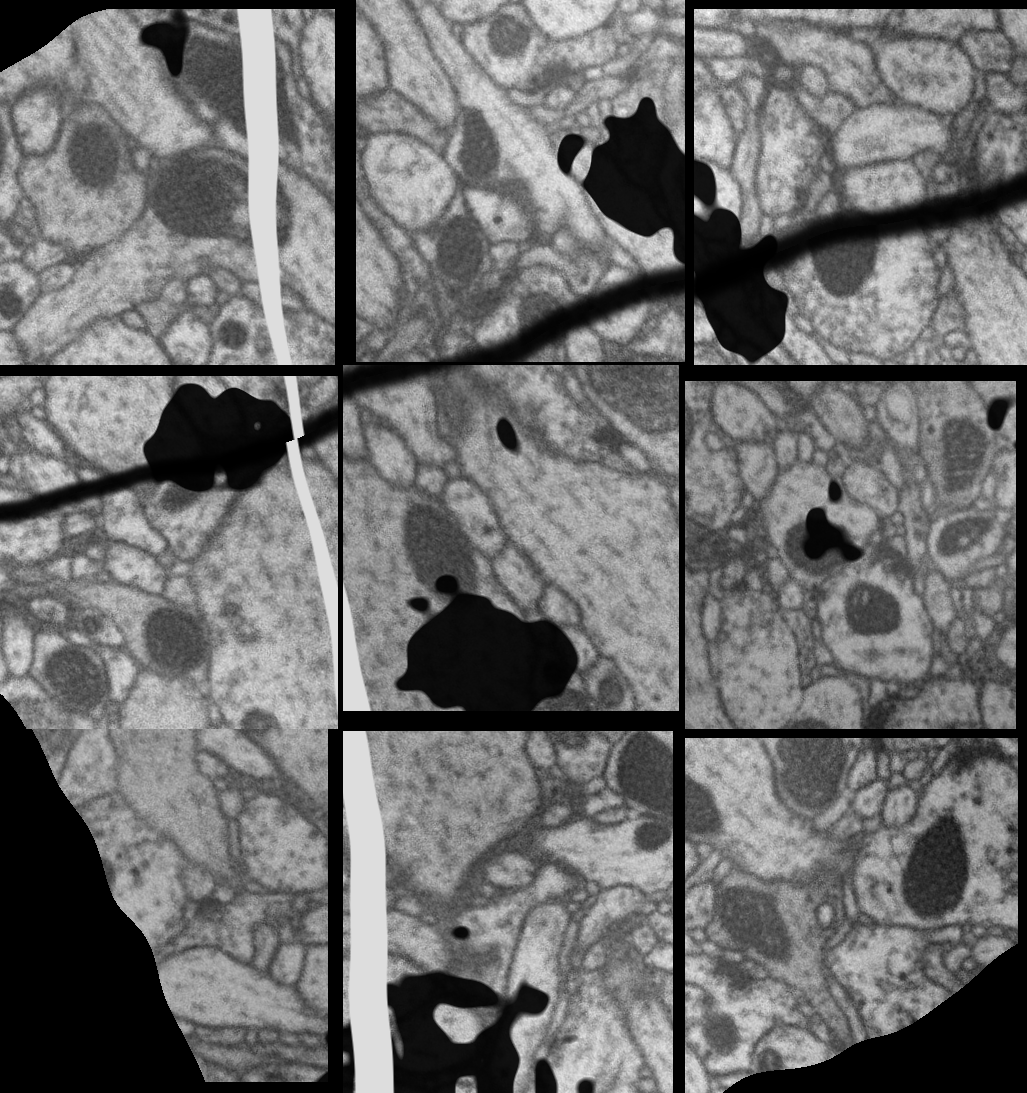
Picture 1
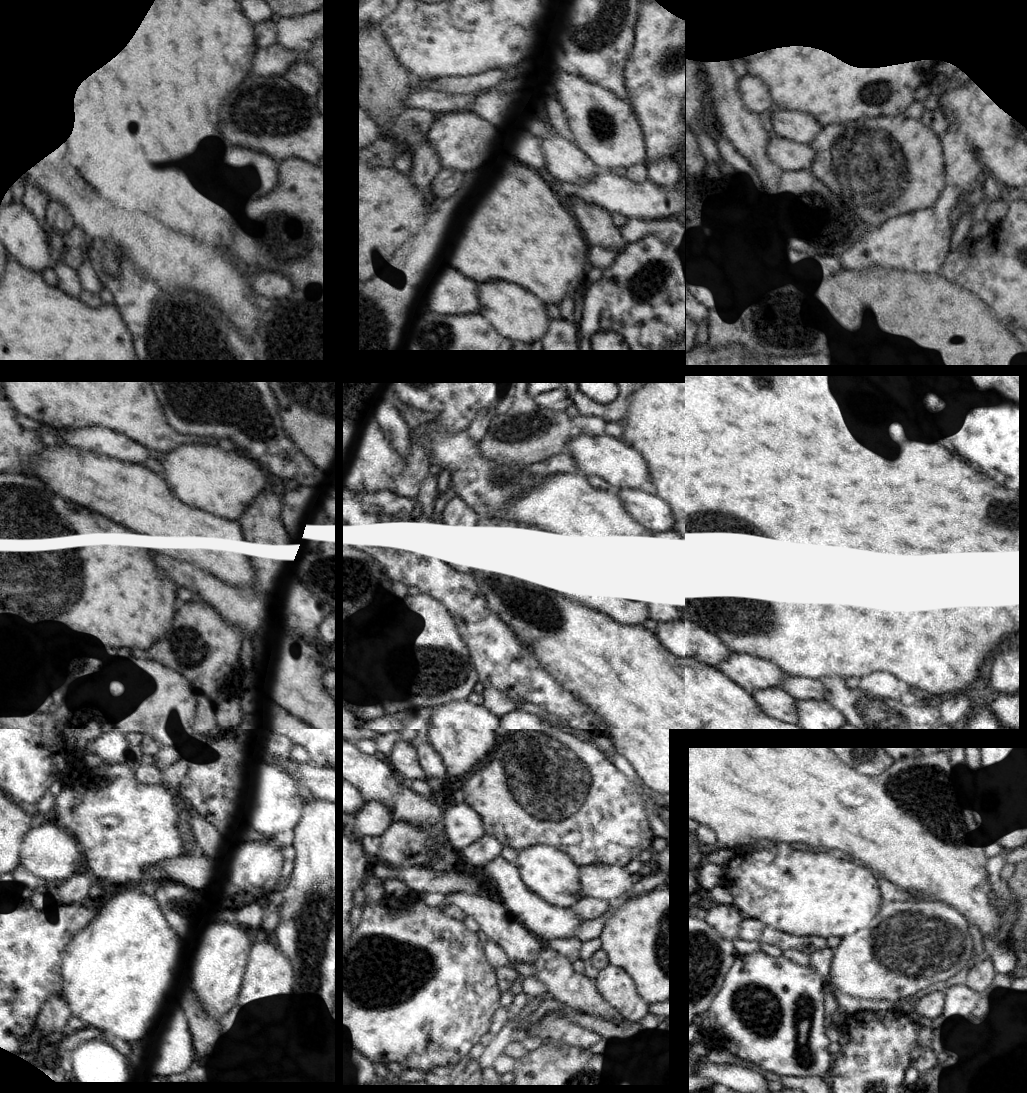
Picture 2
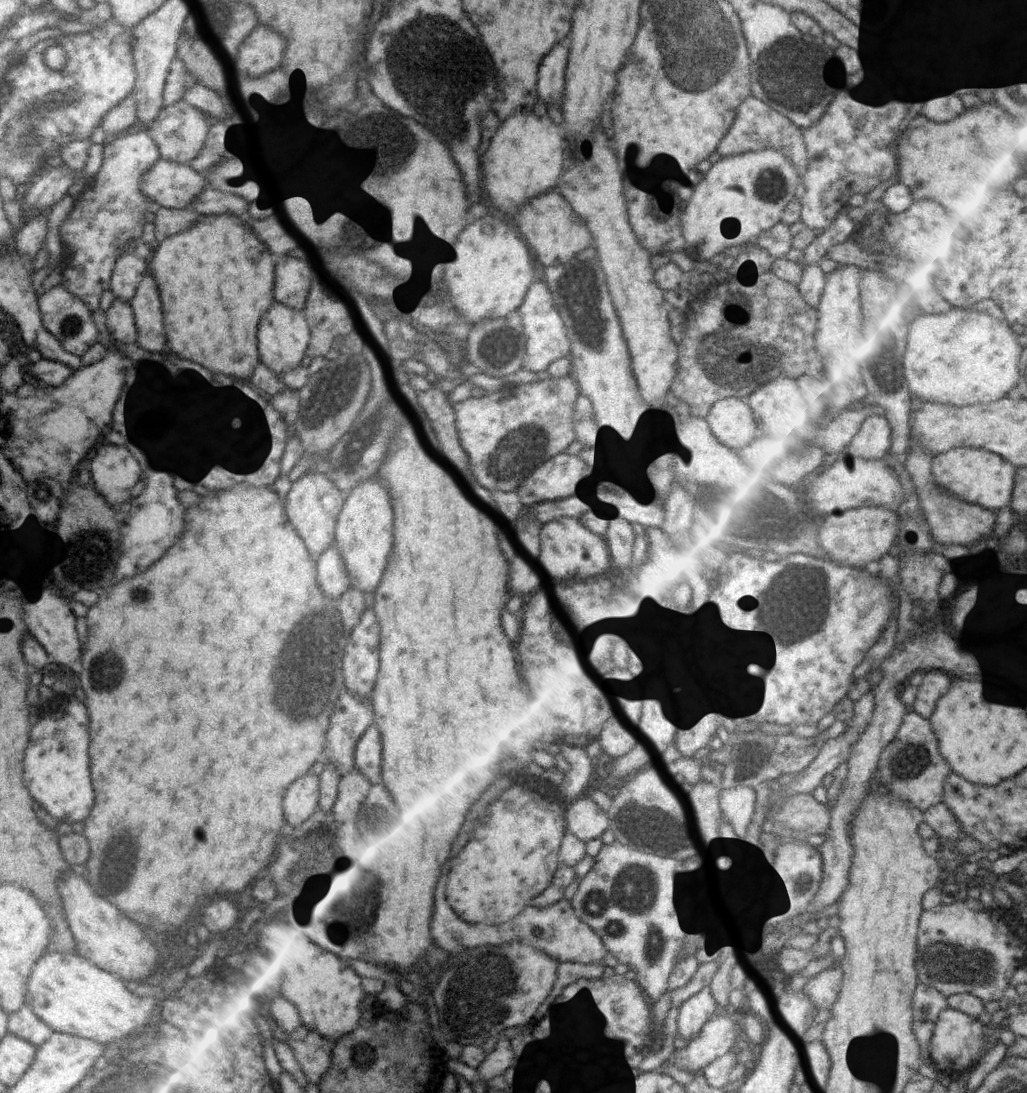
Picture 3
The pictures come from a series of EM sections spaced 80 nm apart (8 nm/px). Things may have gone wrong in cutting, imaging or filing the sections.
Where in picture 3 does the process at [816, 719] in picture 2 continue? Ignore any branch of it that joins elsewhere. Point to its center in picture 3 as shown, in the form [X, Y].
[352, 786]

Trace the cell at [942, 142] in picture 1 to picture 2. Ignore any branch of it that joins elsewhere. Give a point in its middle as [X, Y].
[218, 967]

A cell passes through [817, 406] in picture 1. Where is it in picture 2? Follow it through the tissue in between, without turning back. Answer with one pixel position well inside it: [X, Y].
[576, 990]

